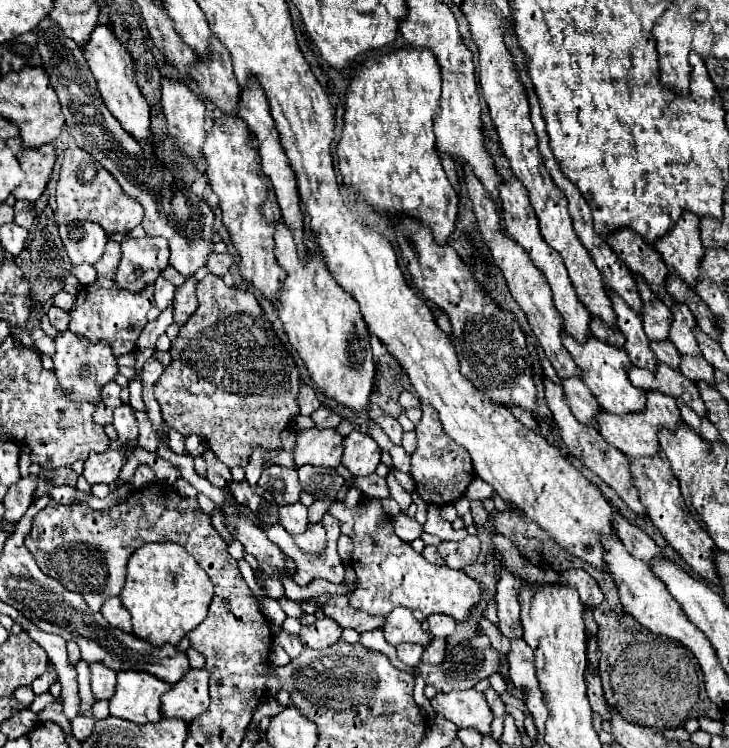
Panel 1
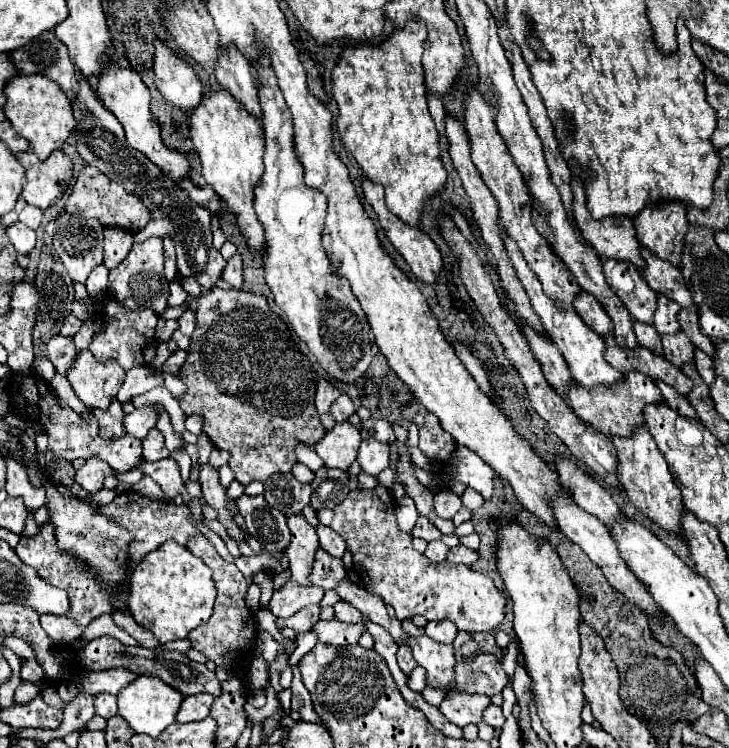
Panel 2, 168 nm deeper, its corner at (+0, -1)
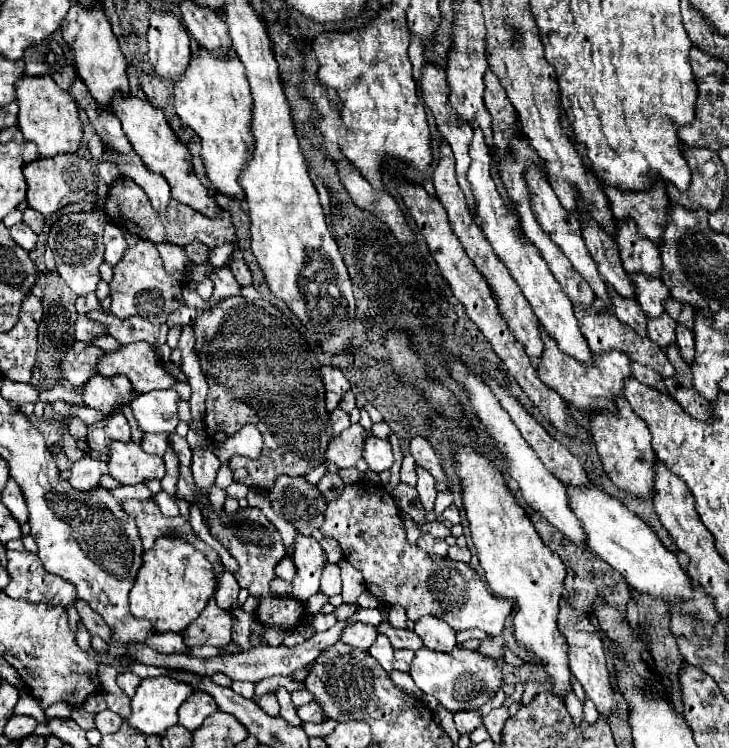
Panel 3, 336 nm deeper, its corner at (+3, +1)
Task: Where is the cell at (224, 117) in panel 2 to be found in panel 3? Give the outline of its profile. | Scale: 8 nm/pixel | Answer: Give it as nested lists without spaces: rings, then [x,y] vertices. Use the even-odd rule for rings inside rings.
[[[199,46],[195,52],[191,52],[191,62],[185,72],[175,80],[173,96],[177,116],[201,138],[201,156],[209,180],[225,196],[243,200],[243,190],[237,182],[237,174],[253,152],[253,136],[249,128],[253,104],[245,68],[239,56],[233,50],[219,56],[217,52],[209,52],[207,48]]]

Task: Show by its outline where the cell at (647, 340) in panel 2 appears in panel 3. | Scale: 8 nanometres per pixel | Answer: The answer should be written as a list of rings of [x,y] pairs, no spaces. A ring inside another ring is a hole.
[[[607,284],[607,290],[609,290],[609,298],[611,298],[611,304],[613,304],[613,312],[615,316],[629,324],[639,336],[647,336],[647,318],[645,314],[641,312],[641,306],[635,302],[635,300],[629,300],[629,298],[623,298],[623,296],[617,296],[617,292],[611,290],[611,286]]]

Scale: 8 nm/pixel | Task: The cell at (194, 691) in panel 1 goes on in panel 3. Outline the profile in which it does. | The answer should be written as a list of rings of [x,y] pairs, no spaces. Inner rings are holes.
[[[193,692],[189,700],[179,708],[179,724],[187,730],[195,730],[203,724],[203,720],[217,710],[217,702],[207,692]]]

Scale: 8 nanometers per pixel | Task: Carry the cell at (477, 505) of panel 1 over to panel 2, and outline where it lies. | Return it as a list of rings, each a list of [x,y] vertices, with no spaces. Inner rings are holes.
[[[466,488],[460,498],[462,498],[462,504],[464,504],[470,512],[472,512],[472,510],[478,510],[478,508],[484,504],[484,498],[482,498],[476,490],[472,490],[472,488]]]

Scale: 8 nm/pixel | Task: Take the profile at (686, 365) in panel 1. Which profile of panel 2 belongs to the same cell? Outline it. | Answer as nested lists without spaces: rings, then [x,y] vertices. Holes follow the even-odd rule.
[[[674,334],[674,336],[662,336],[664,342],[664,356],[666,360],[670,360],[676,368],[684,368],[688,364],[696,364],[692,362],[692,354],[694,354],[694,346],[692,342],[688,342],[686,334]]]

